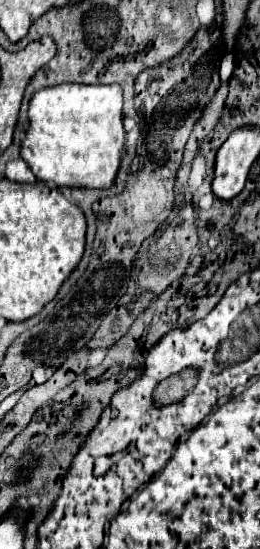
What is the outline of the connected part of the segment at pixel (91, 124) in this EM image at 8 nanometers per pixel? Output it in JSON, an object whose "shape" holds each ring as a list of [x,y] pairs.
{"shape":[[[60,83],[38,89],[28,107],[28,129],[20,145],[20,157],[30,165],[40,181],[54,181],[58,187],[92,187],[106,189],[114,183],[124,149],[122,127],[122,87],[114,85],[80,85]]]}

